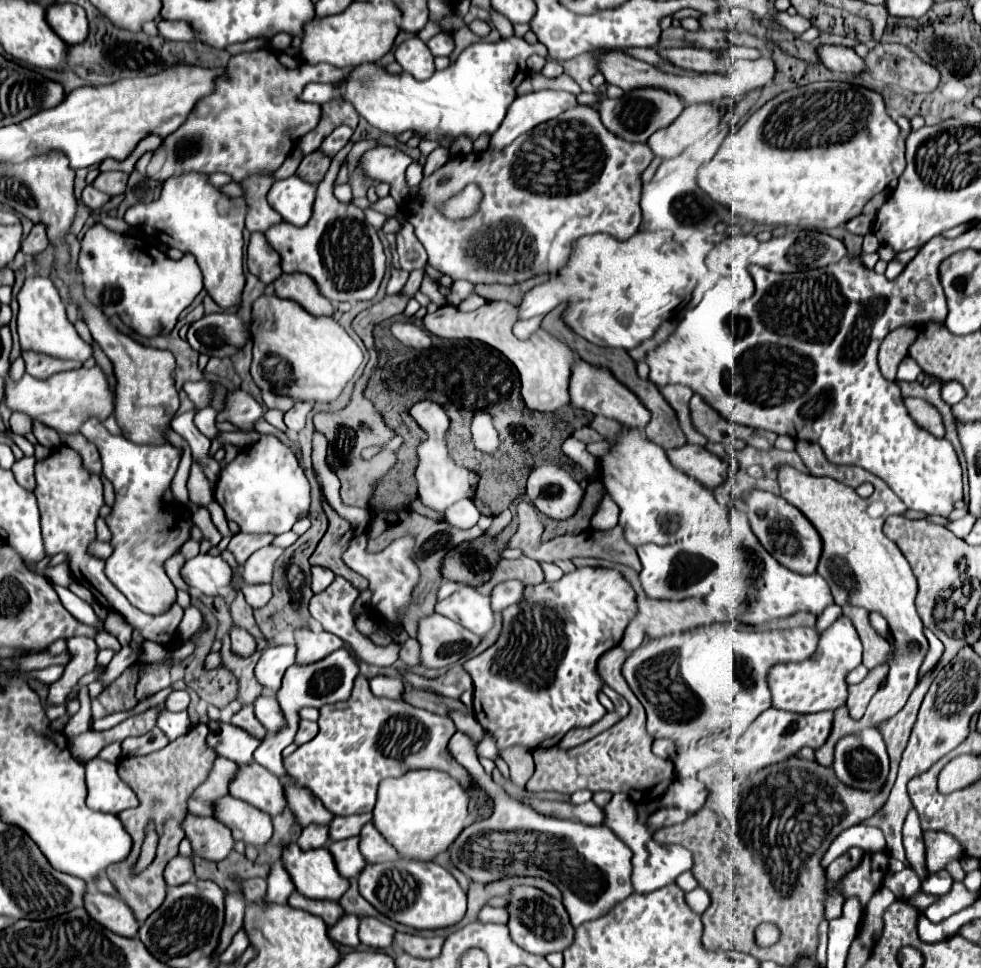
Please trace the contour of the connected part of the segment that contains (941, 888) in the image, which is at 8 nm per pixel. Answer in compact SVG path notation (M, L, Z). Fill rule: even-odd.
M940 870L936 874L932 874L930 878L926 878L926 882L922 882L922 892L924 894L932 894L932 896L942 896L946 894L946 890L950 890L952 886L952 876L946 870Z

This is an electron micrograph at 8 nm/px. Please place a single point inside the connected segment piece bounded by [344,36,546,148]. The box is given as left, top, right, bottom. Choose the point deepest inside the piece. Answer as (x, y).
(471, 96)

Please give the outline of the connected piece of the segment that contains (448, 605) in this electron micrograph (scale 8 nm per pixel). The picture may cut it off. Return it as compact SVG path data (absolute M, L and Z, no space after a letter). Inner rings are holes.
M460 586L452 596L436 602L436 612L456 620L474 634L486 634L494 624L490 598L478 594L472 586Z

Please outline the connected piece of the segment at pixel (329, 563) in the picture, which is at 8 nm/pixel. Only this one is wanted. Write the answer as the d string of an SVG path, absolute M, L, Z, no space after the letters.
M322 494L322 510L328 516L328 530L310 556L309 563L312 566L330 568L334 574L346 578L356 590L364 590L368 586L368 582L360 574L356 574L354 570L348 570L348 566L342 562L342 554L346 552L346 548L350 544L350 540L344 538L346 520L336 514L336 510L326 502L324 494Z

